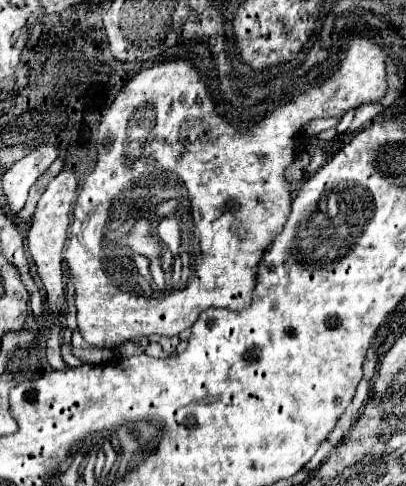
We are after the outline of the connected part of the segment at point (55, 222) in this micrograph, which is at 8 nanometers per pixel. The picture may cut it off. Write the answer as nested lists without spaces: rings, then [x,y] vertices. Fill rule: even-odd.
[[[60,171],[50,185],[46,187],[46,191],[42,193],[42,197],[38,199],[36,211],[30,219],[30,229],[28,229],[28,249],[30,255],[36,263],[38,269],[38,277],[44,283],[46,289],[46,303],[50,309],[50,337],[46,341],[46,359],[54,369],[68,369],[66,363],[60,357],[60,323],[58,317],[64,309],[66,303],[66,295],[64,295],[64,273],[62,273],[62,249],[64,249],[64,241],[66,241],[66,231],[68,231],[68,223],[70,223],[70,213],[72,213],[72,203],[76,201],[76,189],[78,189],[78,181],[76,175],[72,171]]]

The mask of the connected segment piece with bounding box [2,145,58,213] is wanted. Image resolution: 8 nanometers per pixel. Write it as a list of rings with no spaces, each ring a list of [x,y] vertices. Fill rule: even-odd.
[[[44,145],[40,149],[34,149],[30,155],[20,159],[6,171],[6,175],[2,177],[2,189],[10,213],[18,213],[24,207],[28,189],[50,167],[50,163],[56,157],[58,157],[58,149],[54,145]]]

